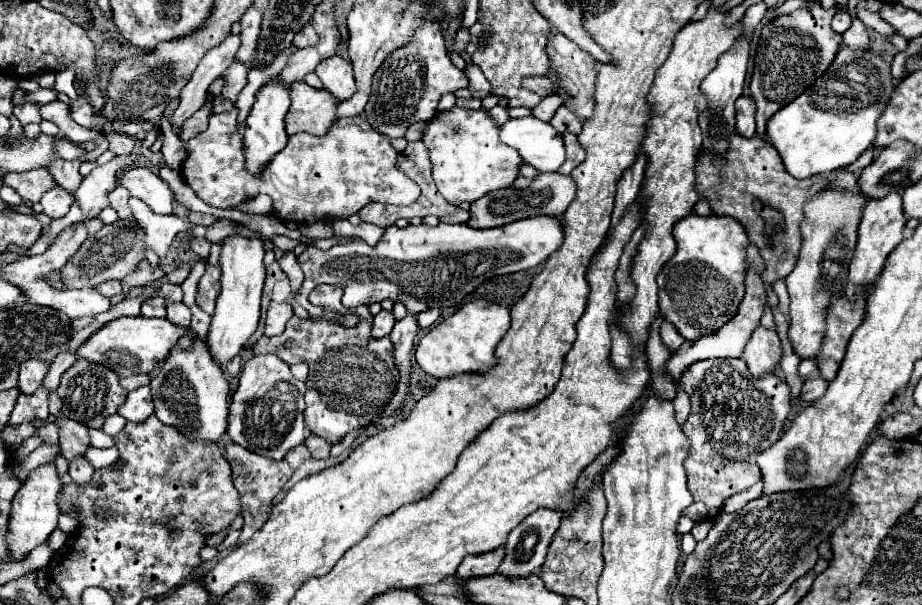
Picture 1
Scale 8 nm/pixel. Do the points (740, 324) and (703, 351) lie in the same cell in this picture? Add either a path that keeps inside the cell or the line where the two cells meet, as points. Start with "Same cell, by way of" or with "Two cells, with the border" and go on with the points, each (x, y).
Same cell, by way of (724, 343)

